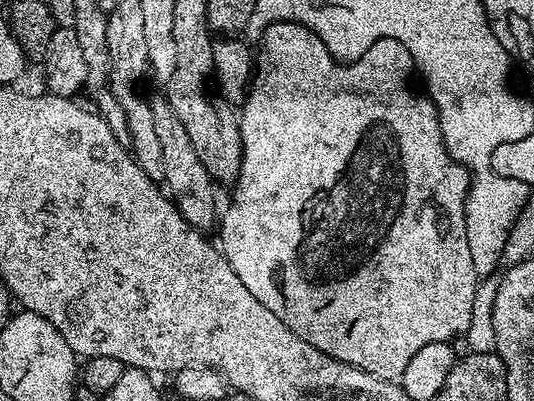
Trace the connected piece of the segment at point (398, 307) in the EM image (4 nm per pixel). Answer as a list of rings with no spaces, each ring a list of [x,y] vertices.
[[[275,21],[268,25],[261,34],[261,40],[263,42],[259,45],[259,51],[257,47],[257,68],[254,70],[253,88],[248,92],[246,101],[241,106],[241,112],[238,114],[241,147],[243,148],[241,171],[239,177],[233,183],[235,194],[232,195],[227,210],[224,213],[222,210],[221,220],[217,225],[217,230],[219,229],[218,244],[222,248],[229,267],[233,267],[233,271],[237,271],[237,279],[241,279],[241,283],[245,283],[245,287],[251,292],[253,299],[257,299],[257,303],[261,303],[264,307],[269,307],[269,311],[273,311],[273,315],[277,315],[277,319],[281,319],[281,323],[285,323],[285,327],[289,327],[289,331],[301,335],[301,339],[305,339],[305,343],[313,343],[313,347],[317,347],[317,351],[325,351],[325,355],[333,355],[333,359],[341,359],[341,363],[349,363],[374,377],[398,382],[403,376],[405,367],[409,364],[409,359],[413,358],[413,355],[417,354],[421,347],[428,346],[429,343],[450,342],[454,339],[453,337],[457,336],[458,333],[465,332],[471,325],[471,316],[475,313],[475,284],[477,284],[477,278],[473,271],[473,258],[469,256],[469,239],[465,227],[465,199],[467,198],[467,190],[471,188],[472,174],[460,161],[454,161],[449,155],[441,135],[439,112],[430,96],[424,95],[422,92],[419,94],[411,86],[411,80],[417,77],[417,70],[415,60],[409,55],[405,43],[401,43],[397,39],[377,39],[377,43],[373,43],[373,47],[369,47],[369,51],[365,51],[365,55],[361,55],[361,59],[344,63],[335,60],[335,56],[331,54],[329,47],[325,47],[325,43],[321,43],[321,39],[312,29],[292,21]]]

